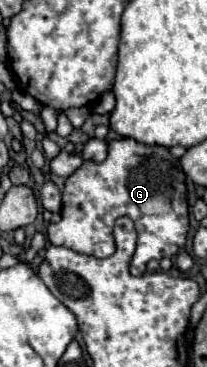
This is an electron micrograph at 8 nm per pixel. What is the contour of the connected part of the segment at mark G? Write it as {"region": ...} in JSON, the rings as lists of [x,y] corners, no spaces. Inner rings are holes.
{"region":[[[115,139],[109,141],[107,159],[103,163],[85,161],[69,179],[63,189],[63,211],[61,221],[49,225],[49,243],[55,247],[67,247],[83,255],[91,255],[97,259],[109,257],[115,253],[113,241],[113,223],[117,217],[129,217],[137,229],[137,249],[131,259],[131,273],[143,275],[147,261],[175,257],[179,249],[185,245],[189,231],[189,205],[187,205],[187,189],[185,189],[185,173],[179,169],[179,161],[171,159],[165,147],[149,147],[137,143],[135,139]]]}

